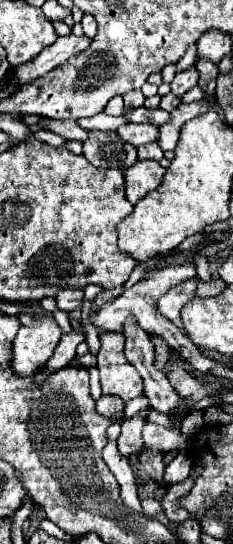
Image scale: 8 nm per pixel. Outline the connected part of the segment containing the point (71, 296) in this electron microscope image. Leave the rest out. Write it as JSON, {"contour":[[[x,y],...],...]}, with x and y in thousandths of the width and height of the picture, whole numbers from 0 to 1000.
{"contour":[[[253,535],[245,539],[245,561],[253,561],[253,568],[270,568],[279,572],[279,557],[348,557],[348,535]]]}

